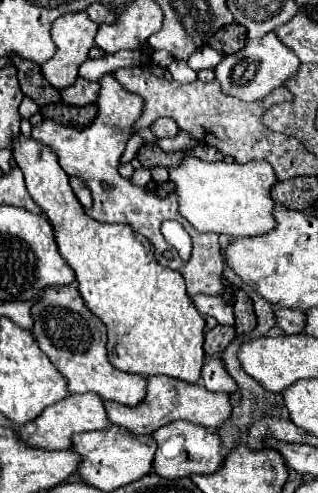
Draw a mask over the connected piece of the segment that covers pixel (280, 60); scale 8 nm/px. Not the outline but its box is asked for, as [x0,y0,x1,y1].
[215,33,299,103]

